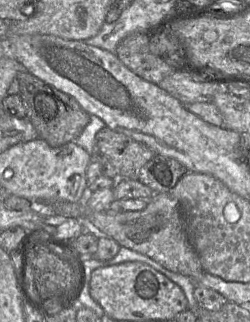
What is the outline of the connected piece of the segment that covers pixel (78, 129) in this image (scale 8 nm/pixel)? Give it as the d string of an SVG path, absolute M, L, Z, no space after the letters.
M21 70L16 79L20 87L19 94L28 106L28 120L34 126L38 138L52 147L60 147L75 141L80 136L90 121L90 114L73 97L47 84L27 70Z

